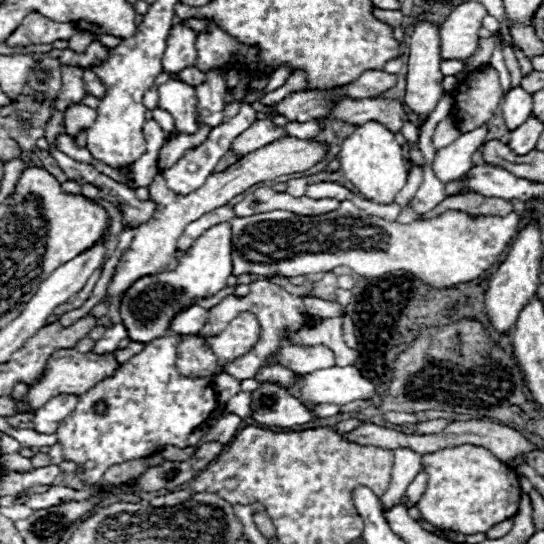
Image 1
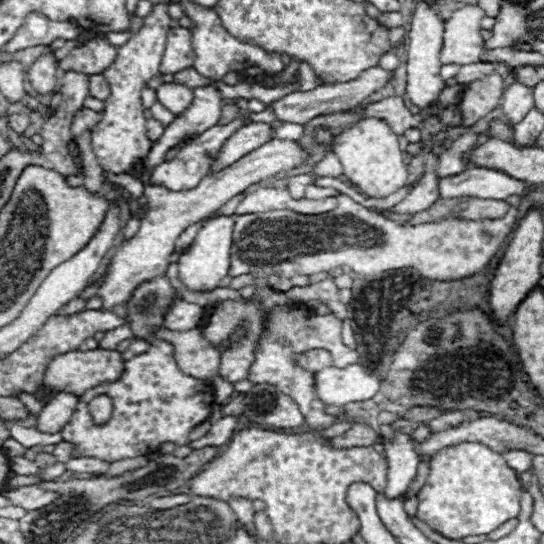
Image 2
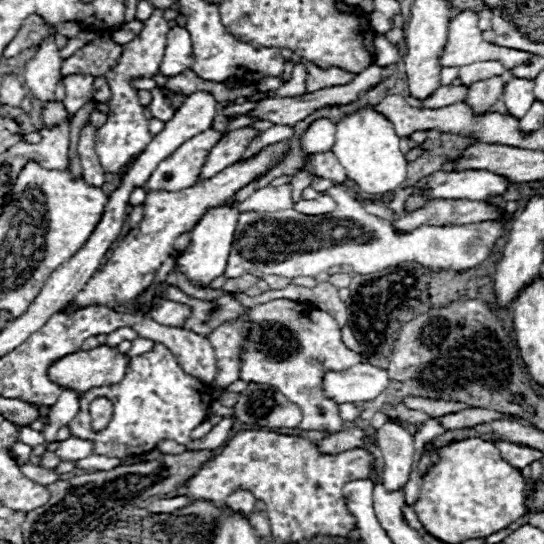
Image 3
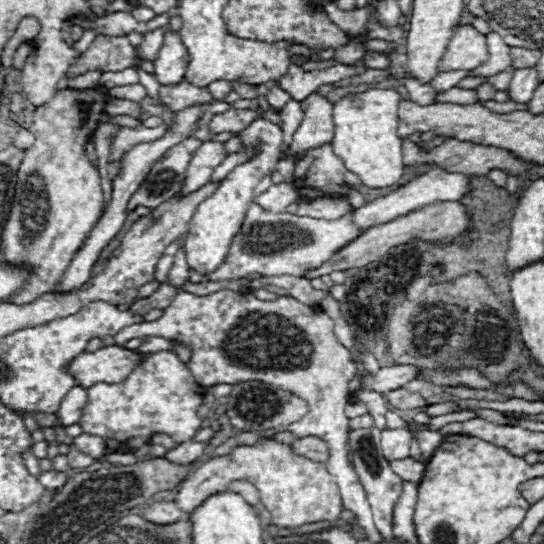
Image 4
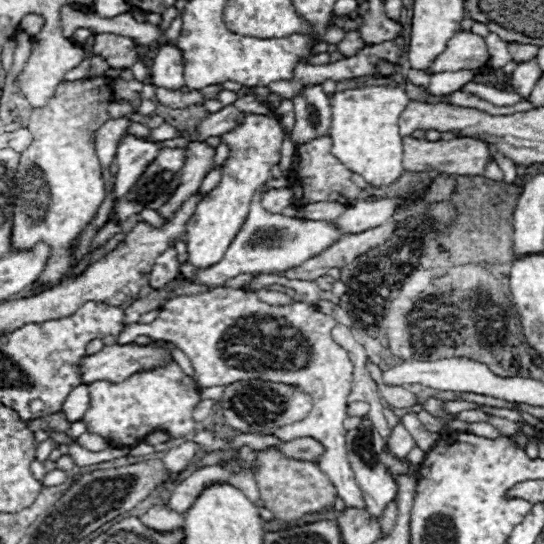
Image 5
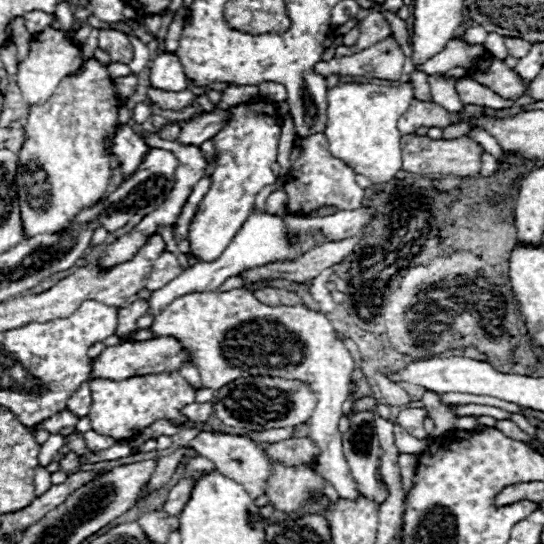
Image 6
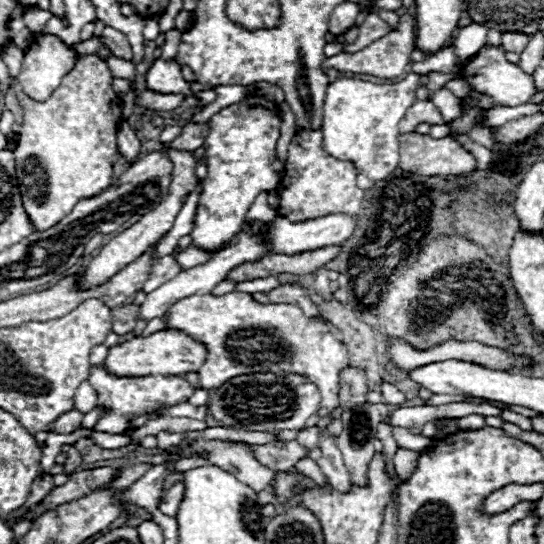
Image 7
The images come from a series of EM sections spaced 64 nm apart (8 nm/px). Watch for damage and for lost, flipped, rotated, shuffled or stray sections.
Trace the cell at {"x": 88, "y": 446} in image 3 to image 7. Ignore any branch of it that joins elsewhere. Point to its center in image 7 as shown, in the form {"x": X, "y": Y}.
{"x": 104, "y": 440}

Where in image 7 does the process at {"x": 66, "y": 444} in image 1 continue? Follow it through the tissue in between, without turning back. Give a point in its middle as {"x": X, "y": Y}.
{"x": 125, "y": 396}

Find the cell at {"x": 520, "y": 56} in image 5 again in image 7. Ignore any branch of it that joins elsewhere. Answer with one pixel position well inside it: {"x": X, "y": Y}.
{"x": 513, "y": 42}

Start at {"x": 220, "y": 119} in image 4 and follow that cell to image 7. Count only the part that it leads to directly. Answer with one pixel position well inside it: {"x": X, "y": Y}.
{"x": 193, "y": 135}

